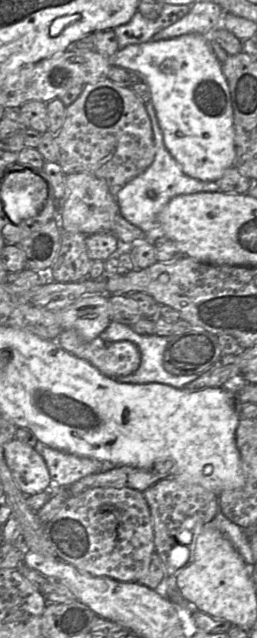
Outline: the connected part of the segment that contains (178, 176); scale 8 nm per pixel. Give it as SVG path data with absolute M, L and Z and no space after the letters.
M151 101L145 104L145 109L151 121L153 140L155 145L155 157L152 164L139 176L123 185L120 189L112 189L119 206L121 215L131 224L144 231L147 239L153 242L155 235L163 235L158 223L160 212L166 204L175 196L193 194L198 192L218 192L219 186L213 181L200 181L186 175L176 160L167 150L161 128L159 126L155 109Z

